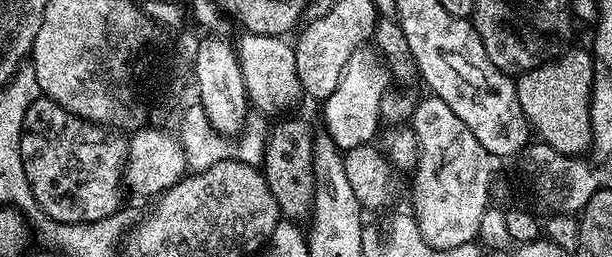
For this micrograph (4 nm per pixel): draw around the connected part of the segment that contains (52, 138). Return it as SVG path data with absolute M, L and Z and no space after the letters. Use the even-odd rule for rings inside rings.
M35 100L22 122L20 157L36 204L57 224L98 222L121 211L120 188L122 192L128 141L123 131L92 124L70 114L58 102Z

